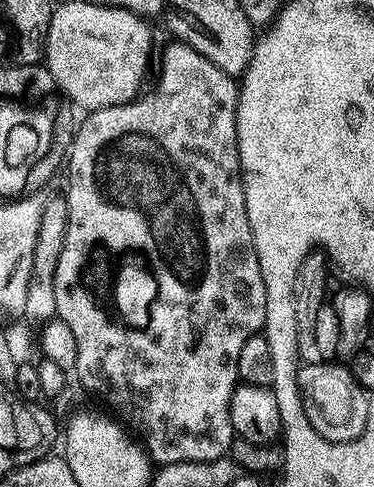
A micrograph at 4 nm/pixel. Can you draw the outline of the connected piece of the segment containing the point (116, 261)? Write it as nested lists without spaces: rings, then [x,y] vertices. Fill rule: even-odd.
[[[173,43],[162,52],[158,85],[151,92],[143,91],[127,104],[95,108],[82,125],[77,125],[68,149],[70,185],[64,191],[67,202],[66,236],[55,272],[57,319],[64,321],[76,338],[76,377],[88,391],[102,396],[108,407],[119,408],[117,419],[122,422],[127,420],[142,435],[140,440],[146,455],[158,466],[172,462],[221,460],[229,453],[236,439],[230,417],[230,399],[240,383],[240,349],[244,347],[244,342],[248,342],[248,338],[259,335],[266,326],[264,278],[260,278],[260,262],[256,258],[252,226],[248,226],[238,153],[236,110],[239,85],[235,77],[229,76],[220,66],[208,62],[208,58],[204,58],[204,54],[192,46]]]

